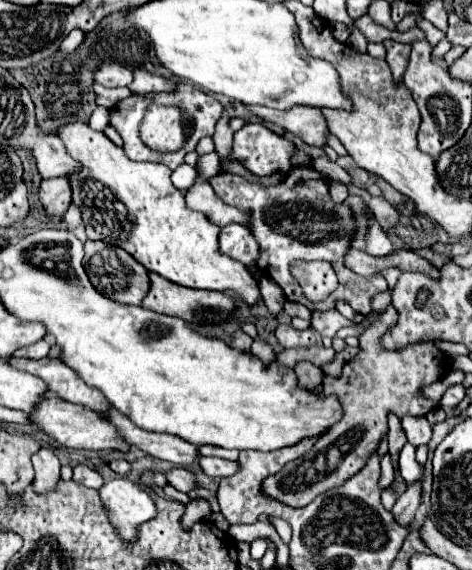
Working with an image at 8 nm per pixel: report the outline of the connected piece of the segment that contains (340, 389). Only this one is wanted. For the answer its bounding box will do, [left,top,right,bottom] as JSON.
[262,306,447,508]

